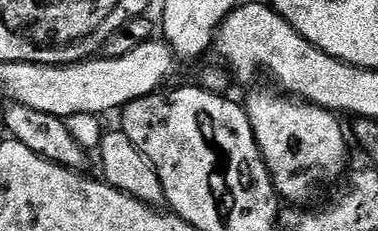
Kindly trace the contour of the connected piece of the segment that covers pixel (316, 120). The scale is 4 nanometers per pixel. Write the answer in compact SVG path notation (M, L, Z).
M262 89L244 101L244 108L258 150L266 161L266 170L274 180L279 198L310 201L321 191L322 185L343 180L347 172L348 133L347 130L346 133L342 130L342 125L338 122L341 120L331 110L321 109L319 105L311 105L301 99L291 99L281 92L278 93L269 93L268 90Z

